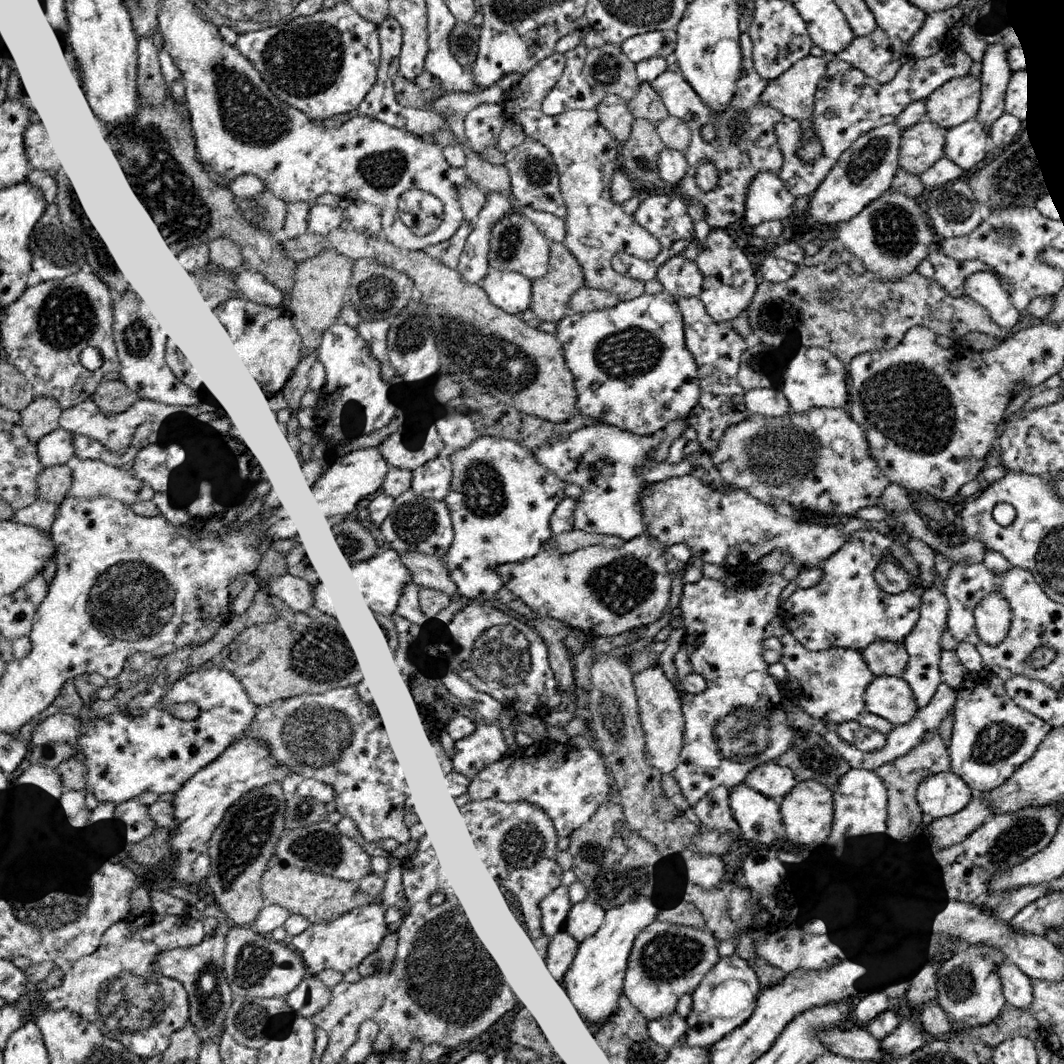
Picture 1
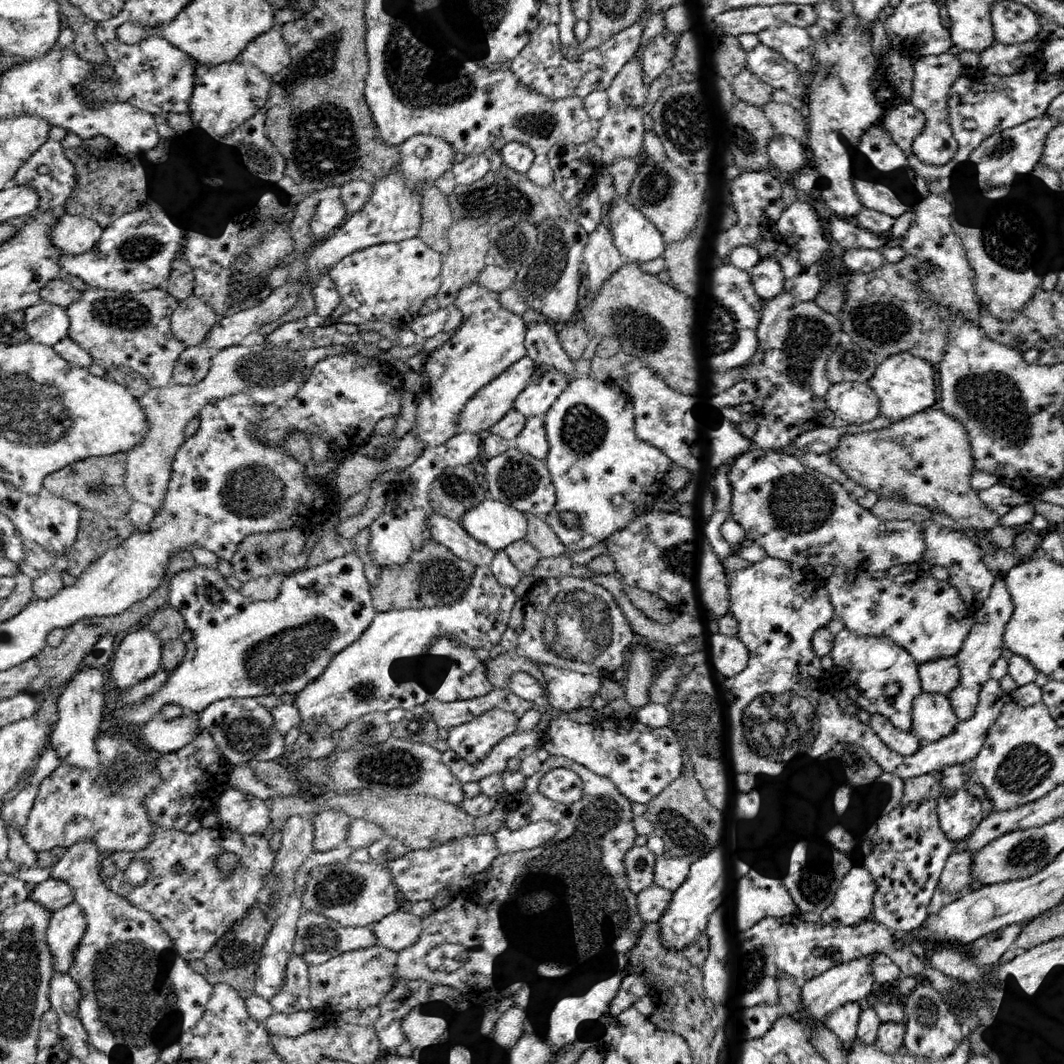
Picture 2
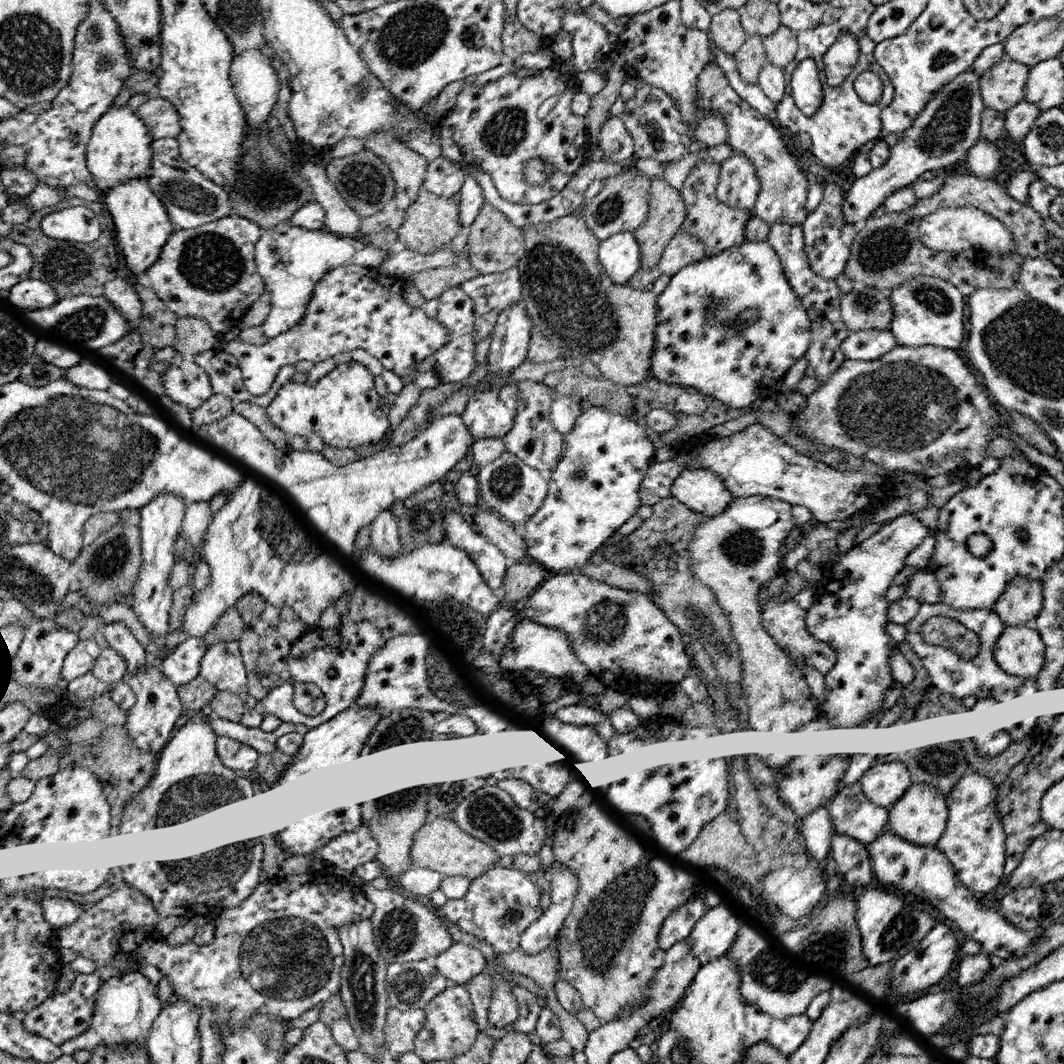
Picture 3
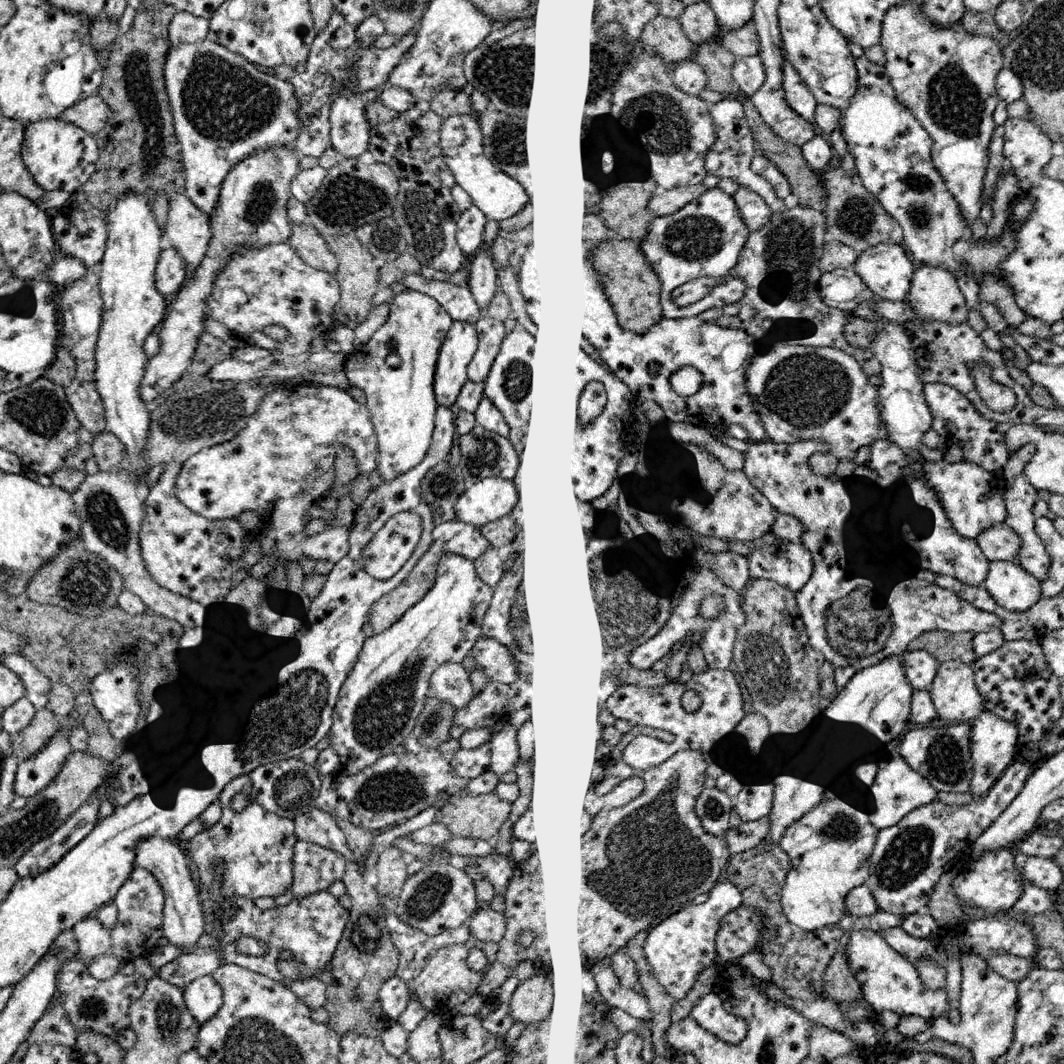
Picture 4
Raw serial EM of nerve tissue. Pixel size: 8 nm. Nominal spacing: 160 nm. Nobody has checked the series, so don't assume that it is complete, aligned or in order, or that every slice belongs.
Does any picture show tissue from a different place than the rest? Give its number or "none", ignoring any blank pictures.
none

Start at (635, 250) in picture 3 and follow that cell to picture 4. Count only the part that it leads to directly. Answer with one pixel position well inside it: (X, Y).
(500, 196)

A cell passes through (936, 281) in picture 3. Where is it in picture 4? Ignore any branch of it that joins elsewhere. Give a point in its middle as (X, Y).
(886, 269)

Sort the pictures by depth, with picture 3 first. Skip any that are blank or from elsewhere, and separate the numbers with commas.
3, 1, 2, 4

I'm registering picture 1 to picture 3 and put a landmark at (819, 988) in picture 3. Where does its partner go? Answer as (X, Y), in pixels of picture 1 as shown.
(687, 983)

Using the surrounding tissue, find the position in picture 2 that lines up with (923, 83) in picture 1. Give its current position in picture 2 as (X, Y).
(1060, 91)

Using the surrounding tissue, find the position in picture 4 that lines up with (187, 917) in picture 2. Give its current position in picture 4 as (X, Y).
(296, 976)

